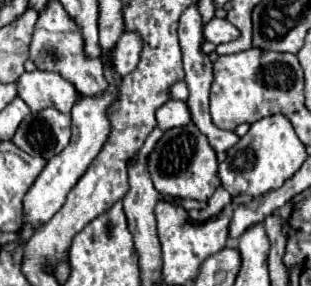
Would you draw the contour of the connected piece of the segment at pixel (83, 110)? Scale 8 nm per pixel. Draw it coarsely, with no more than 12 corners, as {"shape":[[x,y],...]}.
{"shape":[[106,96],[72,108],[72,140],[24,196],[22,226],[44,226],[110,134]]}

